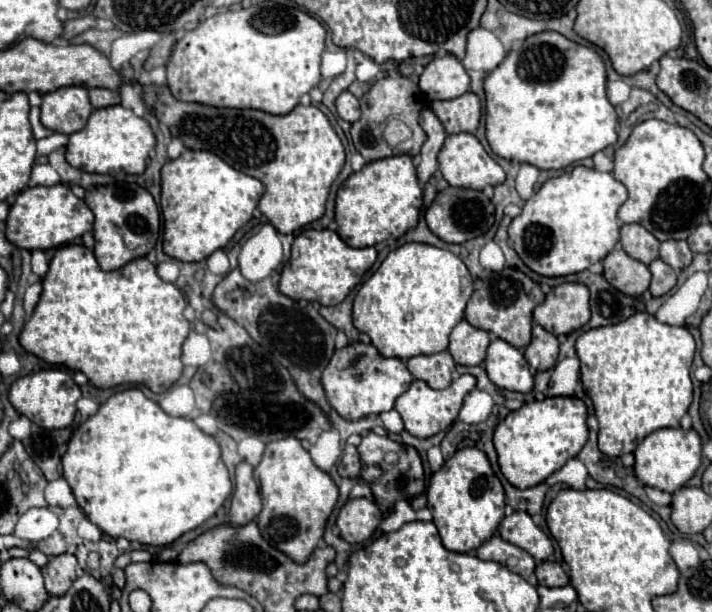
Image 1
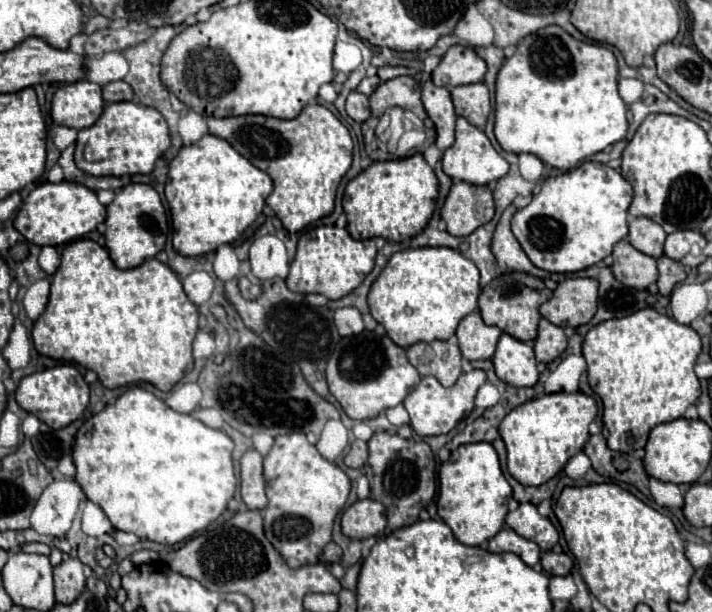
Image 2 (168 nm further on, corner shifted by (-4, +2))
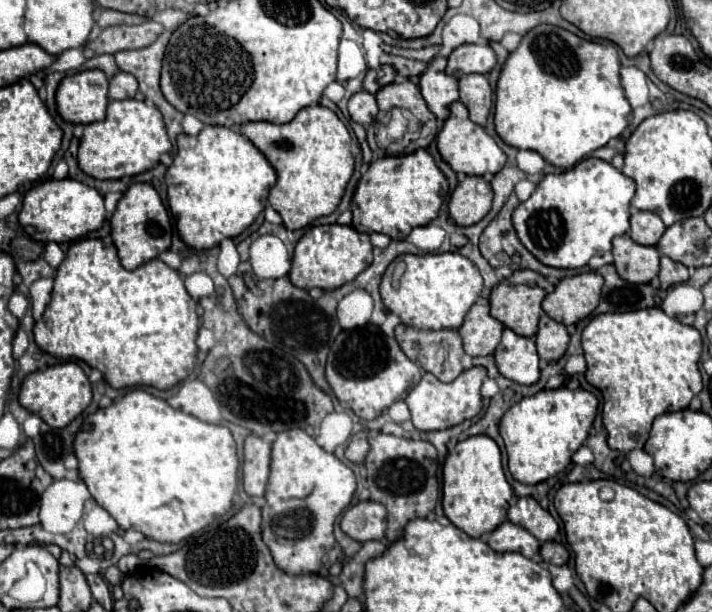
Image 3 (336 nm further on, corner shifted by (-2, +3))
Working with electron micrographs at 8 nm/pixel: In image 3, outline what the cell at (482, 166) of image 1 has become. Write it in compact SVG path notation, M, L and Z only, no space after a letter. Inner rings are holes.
M453 103L451 105L451 117L443 123L441 133L437 137L437 149L443 157L443 161L455 171L455 173L463 173L463 175L479 175L483 177L485 173L499 173L499 169L503 169L507 157L505 153L499 149L499 145L493 141L491 135L485 133L483 127L475 125L469 119L467 107L463 103Z

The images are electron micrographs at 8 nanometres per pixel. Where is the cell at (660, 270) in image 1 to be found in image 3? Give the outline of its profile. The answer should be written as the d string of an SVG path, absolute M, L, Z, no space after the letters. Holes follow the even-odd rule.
M661 257L661 271L659 271L659 281L661 281L661 289L669 289L671 285L677 283L685 283L689 279L687 267L669 259L669 257Z

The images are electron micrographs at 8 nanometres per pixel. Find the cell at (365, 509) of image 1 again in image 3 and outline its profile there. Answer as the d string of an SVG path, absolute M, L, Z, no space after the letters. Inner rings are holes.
M359 501L343 513L341 529L355 541L381 539L385 535L387 509L375 501Z

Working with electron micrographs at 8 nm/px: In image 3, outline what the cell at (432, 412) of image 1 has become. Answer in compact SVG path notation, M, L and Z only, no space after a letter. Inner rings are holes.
M471 367L463 371L453 383L441 383L435 375L425 373L415 385L409 395L405 397L405 403L411 411L411 421L415 429L419 431L437 431L437 429L449 429L465 419L475 417L481 411L481 383L487 377L487 371L483 367Z

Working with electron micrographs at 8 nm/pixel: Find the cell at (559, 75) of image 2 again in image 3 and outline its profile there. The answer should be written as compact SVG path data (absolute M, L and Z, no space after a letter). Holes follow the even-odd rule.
M537 25L523 35L519 47L501 67L495 89L495 131L515 149L537 151L547 163L569 169L595 149L619 137L631 111L619 83L619 50L608 40L587 40L555 25Z

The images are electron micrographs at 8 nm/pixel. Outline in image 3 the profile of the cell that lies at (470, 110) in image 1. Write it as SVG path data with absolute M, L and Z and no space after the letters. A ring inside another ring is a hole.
M465 75L459 79L459 101L469 109L471 121L485 125L491 111L491 85L487 75Z

